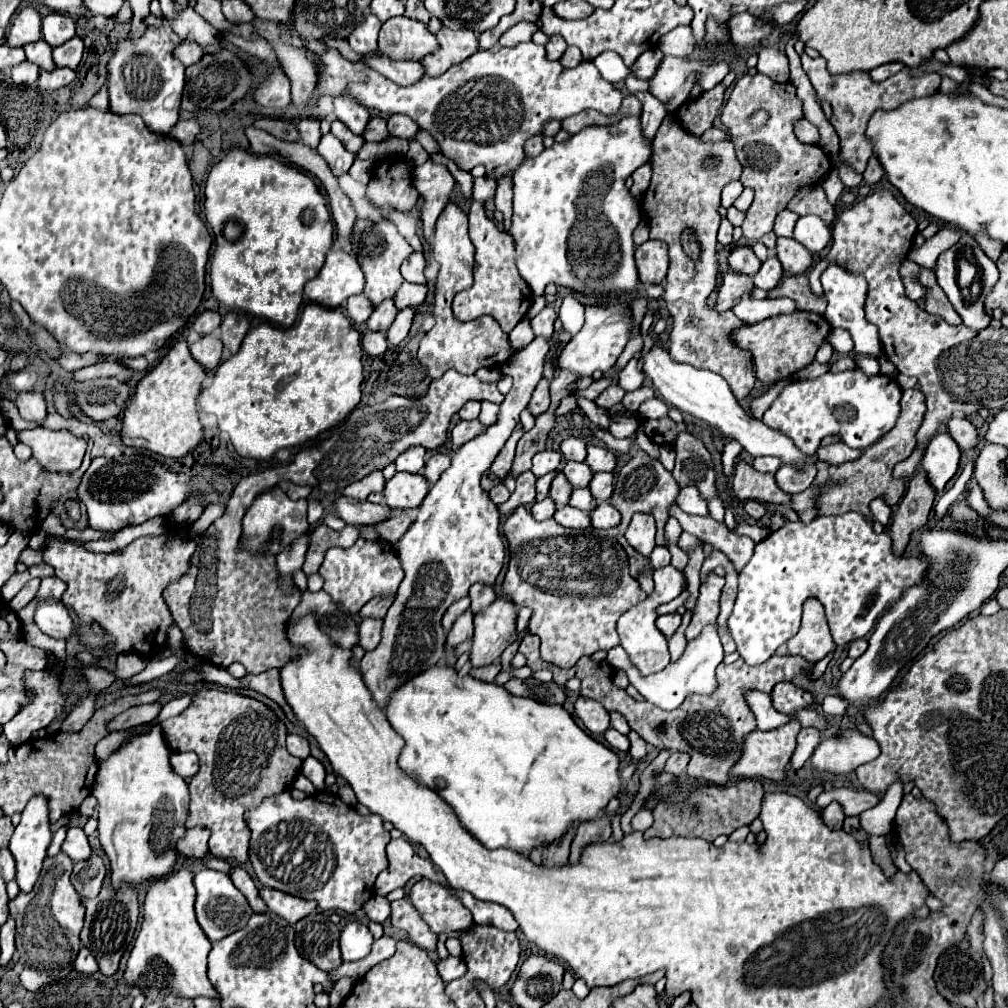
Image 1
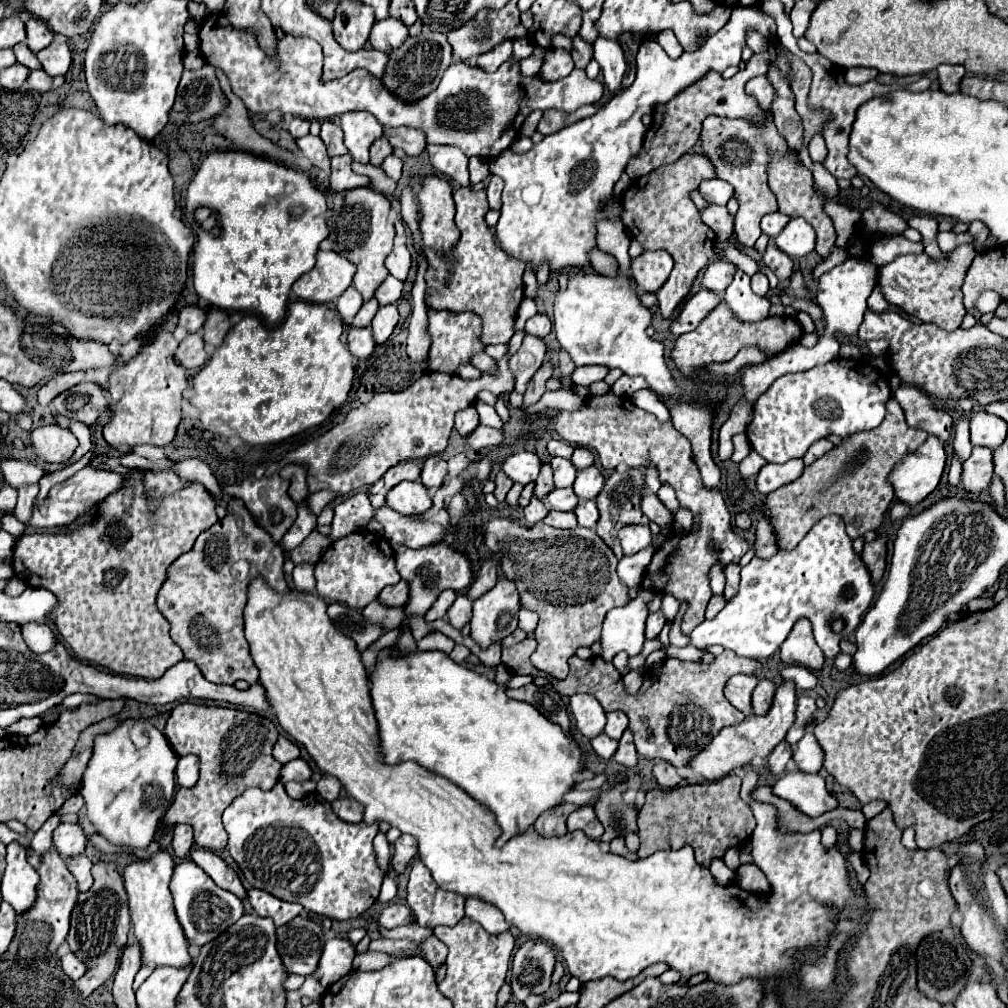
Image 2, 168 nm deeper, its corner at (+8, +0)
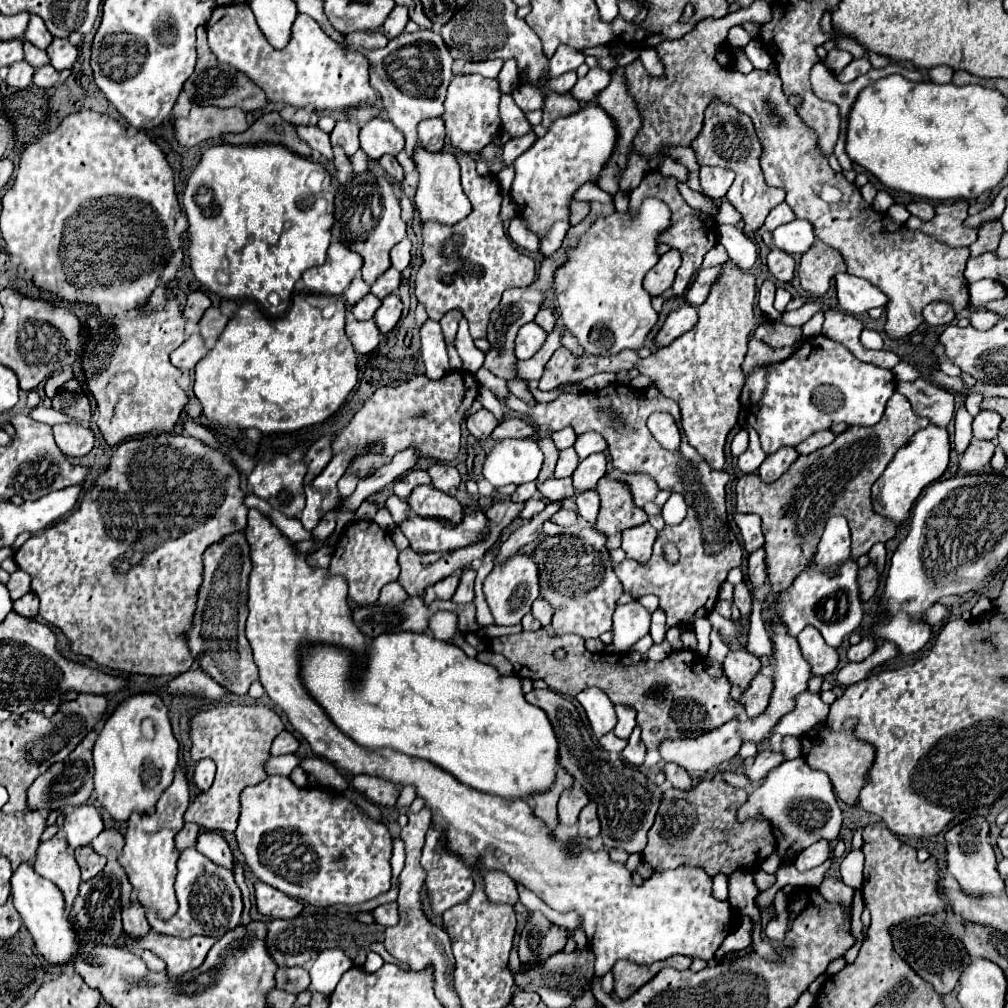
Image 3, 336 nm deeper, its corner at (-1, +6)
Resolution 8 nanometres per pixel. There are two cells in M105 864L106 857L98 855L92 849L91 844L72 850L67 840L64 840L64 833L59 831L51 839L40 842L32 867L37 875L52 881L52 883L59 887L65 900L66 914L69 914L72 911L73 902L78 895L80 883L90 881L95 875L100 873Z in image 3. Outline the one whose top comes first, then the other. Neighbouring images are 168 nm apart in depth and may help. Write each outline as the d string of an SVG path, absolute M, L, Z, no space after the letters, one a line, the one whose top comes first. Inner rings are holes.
M59 831L49 840L40 842L32 867L40 877L55 883L63 893L66 914L72 911L80 888L81 870L64 833Z
M91 844L75 849L74 856L79 863L82 882L90 881L106 864L106 857L98 855Z

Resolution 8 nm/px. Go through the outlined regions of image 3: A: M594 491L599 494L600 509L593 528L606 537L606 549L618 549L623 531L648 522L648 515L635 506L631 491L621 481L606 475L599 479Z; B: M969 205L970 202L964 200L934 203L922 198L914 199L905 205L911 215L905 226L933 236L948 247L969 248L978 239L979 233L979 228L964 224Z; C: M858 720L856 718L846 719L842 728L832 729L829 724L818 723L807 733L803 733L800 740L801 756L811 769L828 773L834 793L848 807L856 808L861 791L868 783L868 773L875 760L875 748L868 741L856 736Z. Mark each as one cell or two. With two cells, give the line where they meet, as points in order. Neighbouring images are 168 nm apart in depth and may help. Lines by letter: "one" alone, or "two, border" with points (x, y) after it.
A: one
B: two, border (935, 203), (933, 205), (933, 215), (928, 220), (923, 220), (914, 215), (911, 216)
C: one

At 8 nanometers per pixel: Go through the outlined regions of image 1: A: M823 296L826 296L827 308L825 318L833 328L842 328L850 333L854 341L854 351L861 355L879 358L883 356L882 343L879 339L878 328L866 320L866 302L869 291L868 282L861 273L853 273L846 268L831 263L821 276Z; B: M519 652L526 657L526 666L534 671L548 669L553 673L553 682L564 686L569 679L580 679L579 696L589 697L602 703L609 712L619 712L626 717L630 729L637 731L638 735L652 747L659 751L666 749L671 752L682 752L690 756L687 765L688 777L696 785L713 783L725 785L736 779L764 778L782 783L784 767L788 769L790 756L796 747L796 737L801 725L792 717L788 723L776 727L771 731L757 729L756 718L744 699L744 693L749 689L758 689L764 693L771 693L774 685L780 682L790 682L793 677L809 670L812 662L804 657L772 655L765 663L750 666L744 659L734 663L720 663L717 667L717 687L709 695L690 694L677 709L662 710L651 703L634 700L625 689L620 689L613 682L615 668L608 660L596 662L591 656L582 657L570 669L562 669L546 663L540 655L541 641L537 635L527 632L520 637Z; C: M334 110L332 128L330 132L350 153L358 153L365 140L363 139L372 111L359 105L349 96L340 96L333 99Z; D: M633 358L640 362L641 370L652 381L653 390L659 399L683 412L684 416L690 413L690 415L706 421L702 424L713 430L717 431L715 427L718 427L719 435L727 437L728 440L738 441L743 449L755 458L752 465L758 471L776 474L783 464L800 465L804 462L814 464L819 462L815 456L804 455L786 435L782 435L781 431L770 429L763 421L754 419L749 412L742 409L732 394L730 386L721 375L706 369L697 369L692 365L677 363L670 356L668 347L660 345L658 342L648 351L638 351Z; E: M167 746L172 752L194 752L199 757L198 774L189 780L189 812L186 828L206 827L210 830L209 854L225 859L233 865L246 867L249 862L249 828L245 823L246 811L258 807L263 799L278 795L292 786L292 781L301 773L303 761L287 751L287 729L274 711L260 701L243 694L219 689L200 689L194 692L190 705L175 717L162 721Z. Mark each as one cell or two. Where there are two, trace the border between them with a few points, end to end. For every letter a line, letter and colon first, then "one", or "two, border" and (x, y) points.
A: one
B: two, border (756, 727), (742, 741), (739, 756), (730, 772), (732, 777)
C: two, border (335, 118), (349, 128), (362, 137)
D: two, border (755, 458), (760, 455), (772, 455), (776, 456), (782, 464)
E: one

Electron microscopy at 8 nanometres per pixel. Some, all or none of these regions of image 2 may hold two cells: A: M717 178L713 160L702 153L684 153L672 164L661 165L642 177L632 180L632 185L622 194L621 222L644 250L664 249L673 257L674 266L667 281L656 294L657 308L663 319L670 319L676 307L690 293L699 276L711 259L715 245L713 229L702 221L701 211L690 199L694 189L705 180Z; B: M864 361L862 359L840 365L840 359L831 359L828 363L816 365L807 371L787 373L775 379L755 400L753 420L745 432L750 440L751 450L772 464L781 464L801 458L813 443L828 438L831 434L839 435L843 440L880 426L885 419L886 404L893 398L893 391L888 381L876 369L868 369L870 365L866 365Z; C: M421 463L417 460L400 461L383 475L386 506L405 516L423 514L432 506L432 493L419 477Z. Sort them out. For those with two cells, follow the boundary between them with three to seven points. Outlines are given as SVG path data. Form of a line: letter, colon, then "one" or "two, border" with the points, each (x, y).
A: one
B: one
C: two, border (418, 480), (402, 480), (386, 491)

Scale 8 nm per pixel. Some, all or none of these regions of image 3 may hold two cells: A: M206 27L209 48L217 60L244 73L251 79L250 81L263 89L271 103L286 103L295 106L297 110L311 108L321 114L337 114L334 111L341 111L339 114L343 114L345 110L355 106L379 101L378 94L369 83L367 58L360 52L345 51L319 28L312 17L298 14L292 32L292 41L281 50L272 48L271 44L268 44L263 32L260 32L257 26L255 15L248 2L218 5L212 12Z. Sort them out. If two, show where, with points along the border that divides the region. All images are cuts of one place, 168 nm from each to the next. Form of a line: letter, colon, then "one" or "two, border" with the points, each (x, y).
A: one

